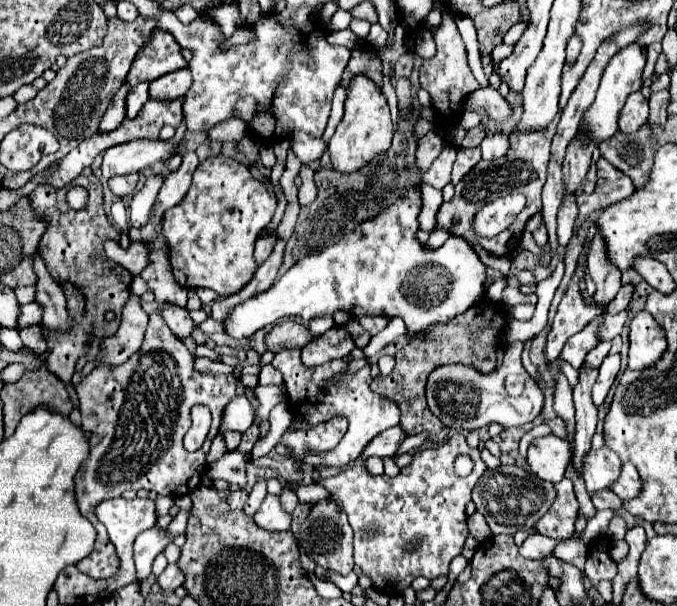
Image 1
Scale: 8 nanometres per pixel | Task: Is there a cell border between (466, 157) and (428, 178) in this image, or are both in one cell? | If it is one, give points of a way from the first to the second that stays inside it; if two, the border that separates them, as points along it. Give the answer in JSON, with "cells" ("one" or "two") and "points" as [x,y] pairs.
{"cells":"two","points":[[452,182],[452,169],[453,164],[456,160],[456,153],[458,148]]}

